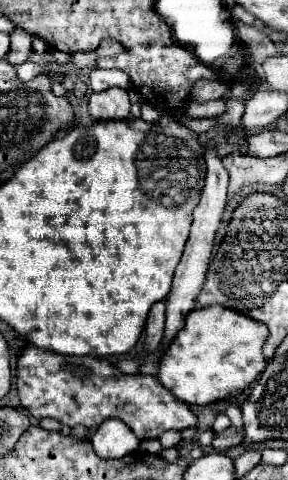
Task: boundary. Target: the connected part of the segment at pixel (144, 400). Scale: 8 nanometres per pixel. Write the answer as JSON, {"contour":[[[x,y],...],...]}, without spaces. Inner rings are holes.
{"contour":[[[24,346],[17,360],[16,388],[20,396],[20,404],[36,418],[56,418],[66,426],[82,424],[86,428],[98,428],[106,418],[120,418],[124,420],[130,430],[140,438],[158,438],[166,430],[184,430],[184,428],[196,428],[198,416],[178,398],[168,394],[164,386],[158,384],[154,376],[144,374],[122,374],[116,366],[112,366],[104,358],[94,356],[62,356],[48,350],[40,350],[34,346]]]}

